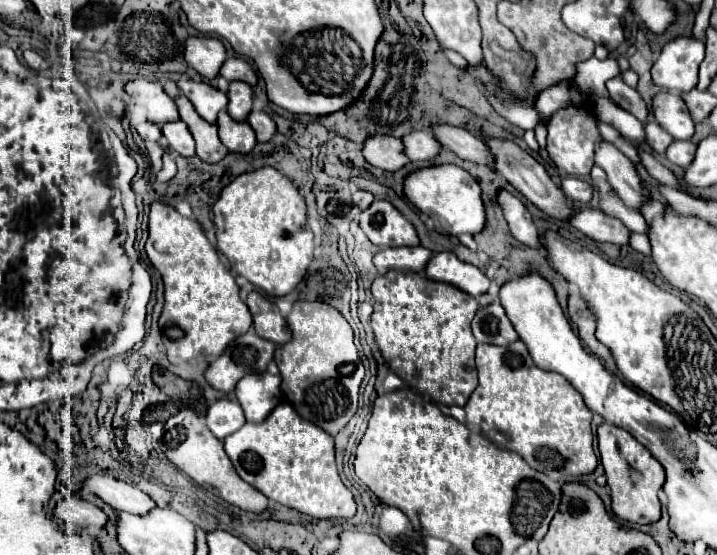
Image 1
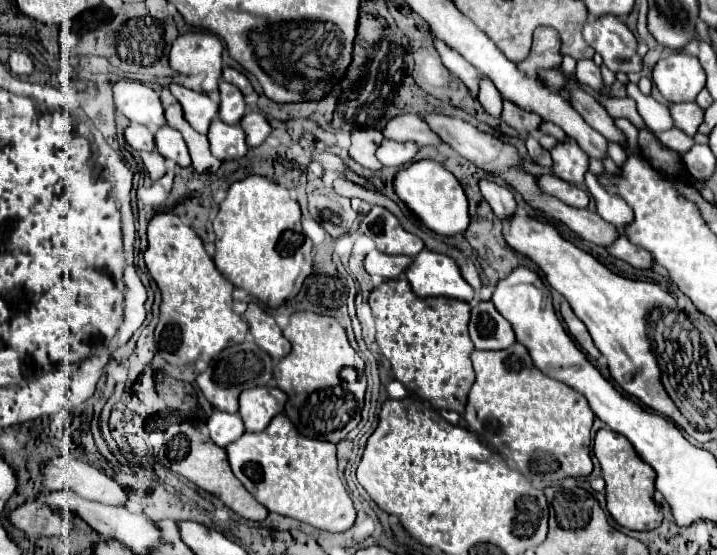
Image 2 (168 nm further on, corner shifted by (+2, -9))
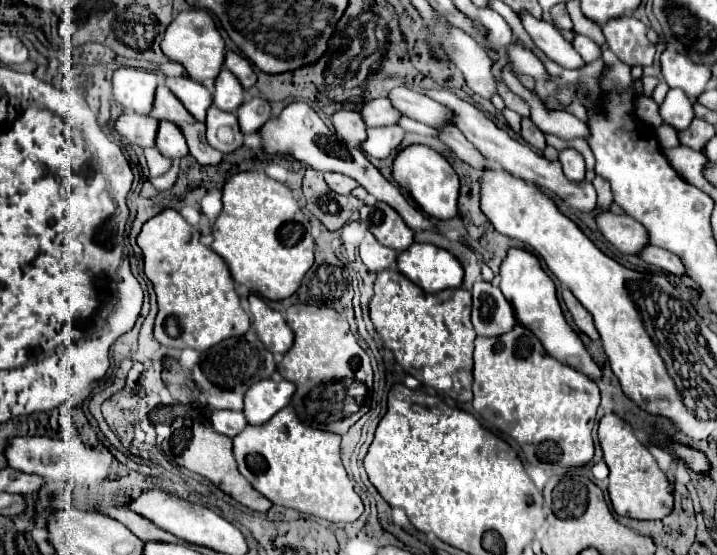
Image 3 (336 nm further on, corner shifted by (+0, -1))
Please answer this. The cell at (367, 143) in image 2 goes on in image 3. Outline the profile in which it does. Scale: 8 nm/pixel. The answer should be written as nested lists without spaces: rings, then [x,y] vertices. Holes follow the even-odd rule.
[[[338,110],[332,114],[332,124],[336,128],[336,134],[346,142],[362,142],[366,138],[366,124],[362,124],[362,118],[358,112],[352,110]]]

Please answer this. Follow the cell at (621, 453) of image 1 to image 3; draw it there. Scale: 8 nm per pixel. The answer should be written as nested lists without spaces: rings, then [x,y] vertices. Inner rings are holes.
[[[606,414],[598,424],[598,440],[604,450],[604,460],[610,468],[608,494],[614,512],[638,520],[658,520],[668,516],[674,504],[672,484],[666,474],[658,468],[658,462],[650,454],[650,450],[642,442],[638,442],[632,426],[616,414]]]

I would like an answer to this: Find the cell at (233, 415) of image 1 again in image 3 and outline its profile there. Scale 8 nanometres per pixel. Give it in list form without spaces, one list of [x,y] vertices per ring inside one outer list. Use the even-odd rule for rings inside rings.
[[[218,410],[212,414],[212,426],[216,432],[234,438],[238,432],[244,430],[246,426],[246,416],[242,412],[226,412],[226,410]]]

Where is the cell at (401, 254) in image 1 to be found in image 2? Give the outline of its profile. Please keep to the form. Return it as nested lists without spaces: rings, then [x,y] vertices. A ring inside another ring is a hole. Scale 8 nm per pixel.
[[[378,250],[368,252],[364,260],[364,268],[370,276],[380,276],[384,280],[388,278],[398,278],[406,272],[406,268],[412,264],[410,256],[390,256],[390,254],[380,254]]]

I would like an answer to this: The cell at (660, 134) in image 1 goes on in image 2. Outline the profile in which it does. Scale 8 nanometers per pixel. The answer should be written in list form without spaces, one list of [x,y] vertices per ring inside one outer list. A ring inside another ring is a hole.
[[[670,128],[670,130],[666,130],[666,132],[660,132],[658,134],[658,140],[666,146],[666,148],[670,148],[670,150],[674,150],[674,152],[678,152],[678,154],[684,154],[688,148],[692,148],[692,144],[694,144],[694,140],[692,138],[688,138],[688,136],[684,136],[684,132],[680,132],[678,128]]]

